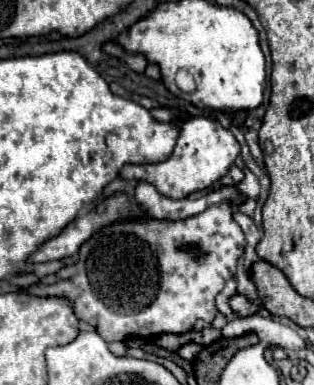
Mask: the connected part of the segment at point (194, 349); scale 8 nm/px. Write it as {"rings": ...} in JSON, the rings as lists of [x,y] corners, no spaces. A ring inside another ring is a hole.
{"rings":[[[185,343],[185,345],[181,345],[179,349],[177,349],[177,355],[179,357],[183,357],[183,359],[187,359],[187,361],[193,361],[199,353],[201,353],[201,349],[203,349],[203,345],[199,345],[199,343]]]}

